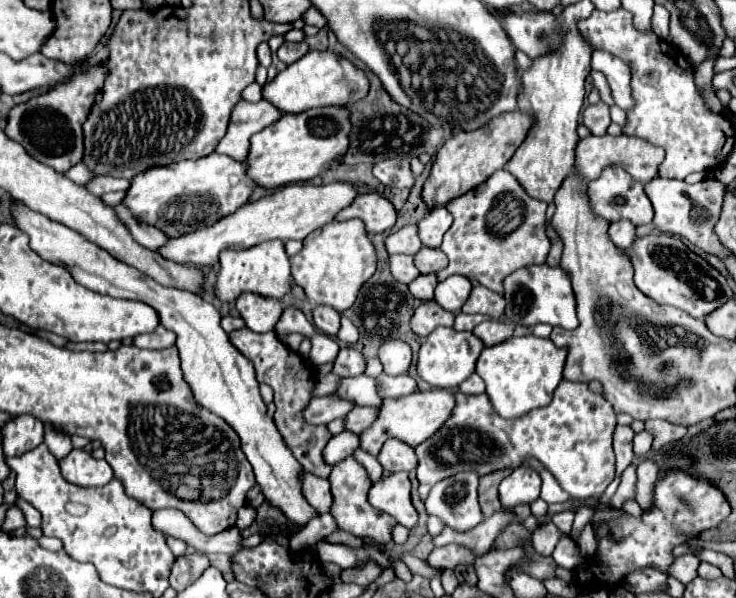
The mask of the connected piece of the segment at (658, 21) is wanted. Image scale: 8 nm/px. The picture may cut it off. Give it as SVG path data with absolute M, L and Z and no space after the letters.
M655 5L655 13L653 13L653 29L657 31L659 37L667 39L669 35L669 11L663 5Z

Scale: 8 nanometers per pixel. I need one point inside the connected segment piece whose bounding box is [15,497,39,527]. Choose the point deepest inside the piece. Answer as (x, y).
(31, 516)

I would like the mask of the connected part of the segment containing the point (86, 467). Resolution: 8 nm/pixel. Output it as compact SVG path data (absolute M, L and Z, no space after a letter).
M73 449L69 457L59 461L59 467L67 481L81 487L105 485L113 479L113 469L109 467L109 463L105 459L97 461L85 449Z

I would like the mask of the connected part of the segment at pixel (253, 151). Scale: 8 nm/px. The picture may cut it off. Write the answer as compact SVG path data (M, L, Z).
M323 107L297 115L283 115L279 121L251 137L249 155L243 161L247 165L247 175L257 185L267 189L309 181L323 173L333 159L345 155L349 145L349 129L349 111L345 107Z

